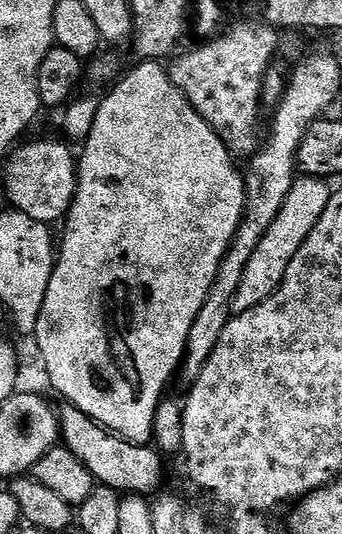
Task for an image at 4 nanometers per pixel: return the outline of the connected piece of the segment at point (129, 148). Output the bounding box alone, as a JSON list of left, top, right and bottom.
[32,59,246,446]

